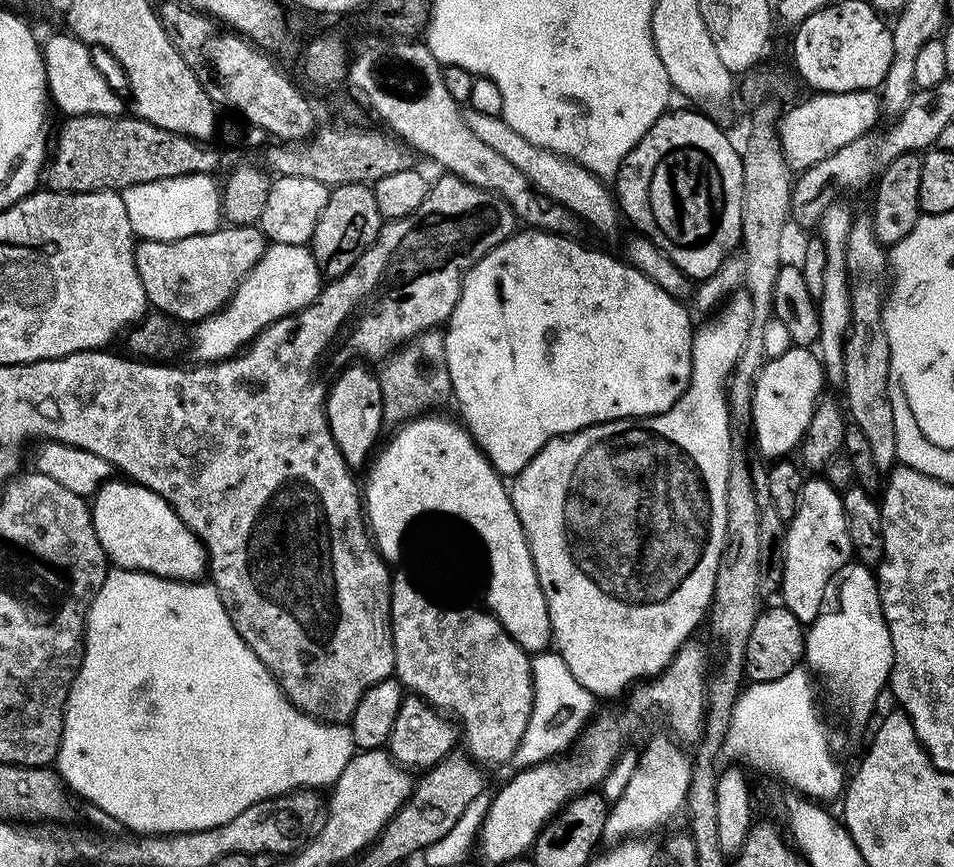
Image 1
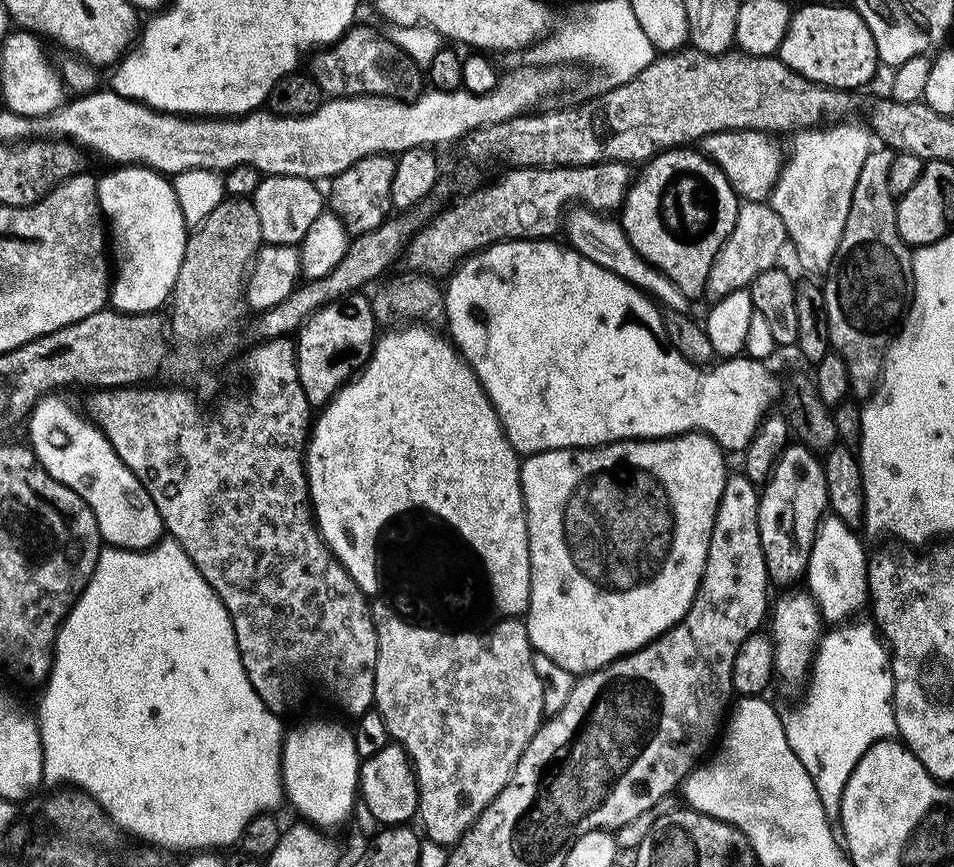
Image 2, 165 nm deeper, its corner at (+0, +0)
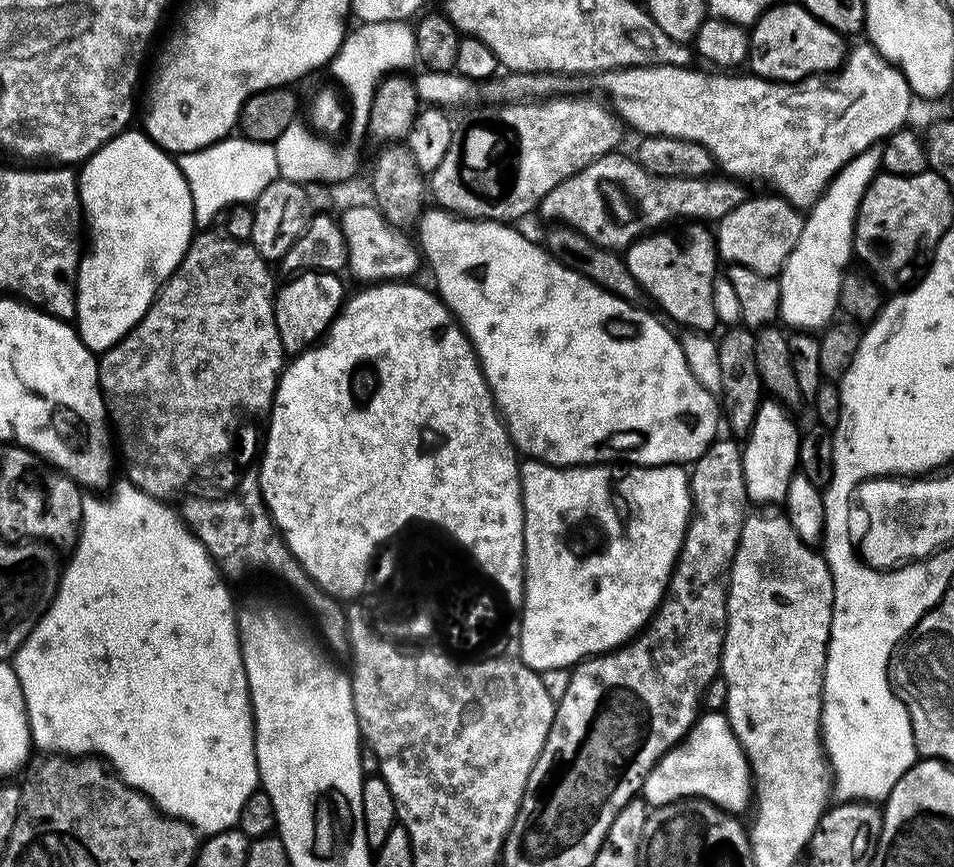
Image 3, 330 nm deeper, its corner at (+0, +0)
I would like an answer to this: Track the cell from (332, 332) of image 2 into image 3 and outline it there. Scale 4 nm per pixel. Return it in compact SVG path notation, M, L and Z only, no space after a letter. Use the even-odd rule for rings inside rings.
M302 272L288 278L281 288L279 285L275 289L274 318L278 326L278 338L282 338L285 353L299 354L327 333L346 299L344 284L340 279L334 272Z

